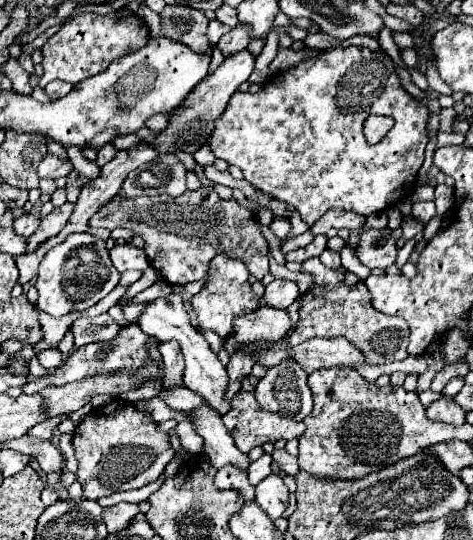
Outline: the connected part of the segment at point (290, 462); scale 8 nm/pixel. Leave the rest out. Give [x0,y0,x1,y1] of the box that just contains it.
[272,449,300,476]

